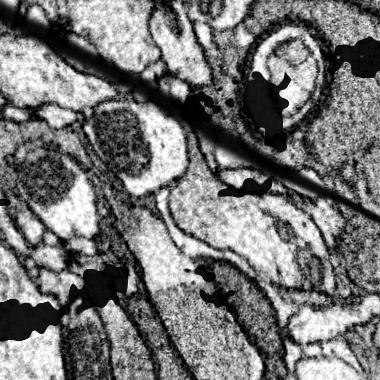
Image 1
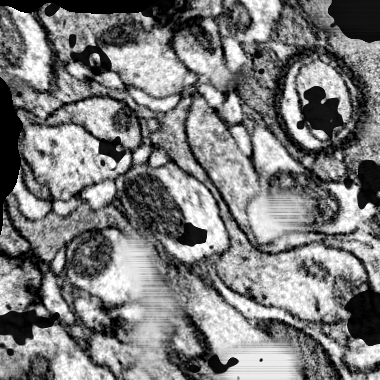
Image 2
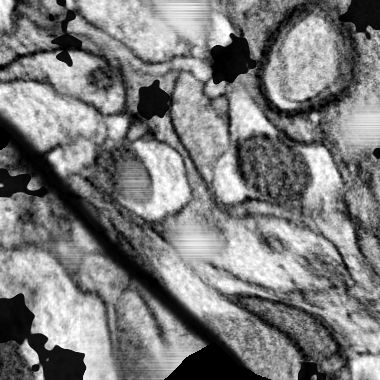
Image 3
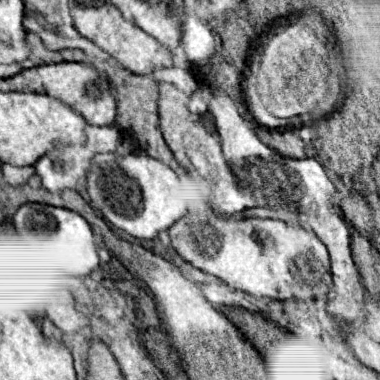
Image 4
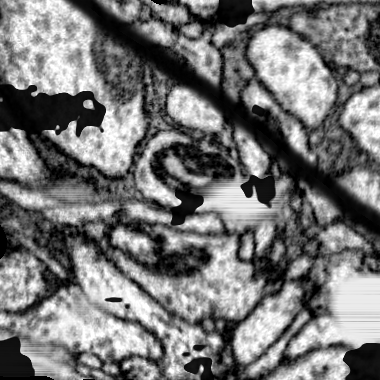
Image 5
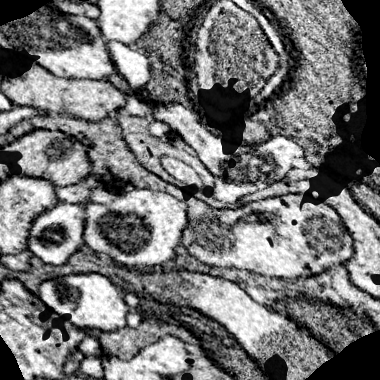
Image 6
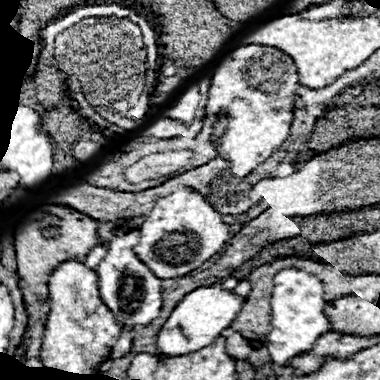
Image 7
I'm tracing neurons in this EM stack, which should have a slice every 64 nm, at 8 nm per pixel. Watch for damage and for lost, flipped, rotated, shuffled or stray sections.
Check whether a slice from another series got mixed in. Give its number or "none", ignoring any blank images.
5

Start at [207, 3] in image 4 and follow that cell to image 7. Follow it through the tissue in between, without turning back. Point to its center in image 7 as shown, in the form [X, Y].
[21, 143]

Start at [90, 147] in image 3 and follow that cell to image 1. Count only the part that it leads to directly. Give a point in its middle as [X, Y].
[56, 116]

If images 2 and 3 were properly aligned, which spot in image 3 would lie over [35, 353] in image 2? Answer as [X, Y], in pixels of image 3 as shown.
[20, 284]

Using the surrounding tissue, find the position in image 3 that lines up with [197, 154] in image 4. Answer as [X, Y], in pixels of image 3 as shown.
[204, 136]

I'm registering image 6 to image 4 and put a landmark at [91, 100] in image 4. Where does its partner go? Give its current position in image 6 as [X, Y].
[57, 164]

